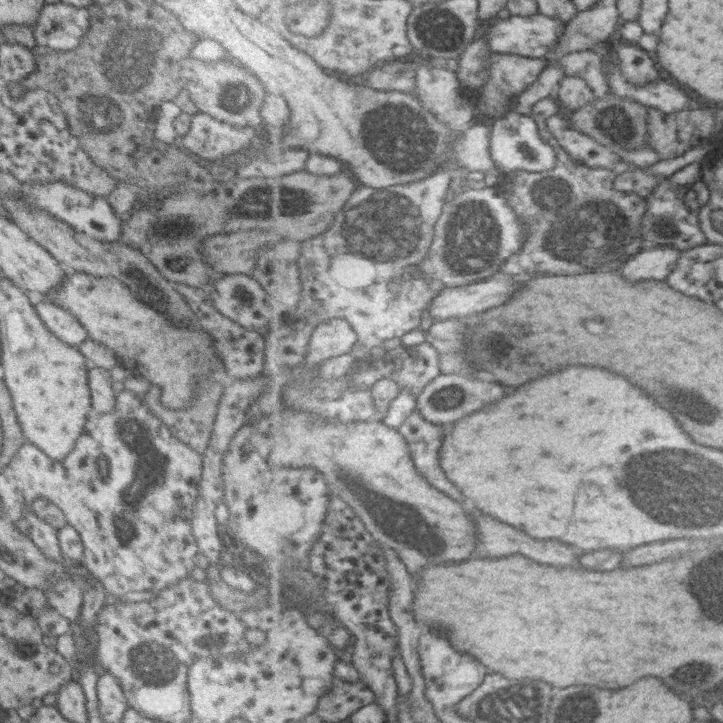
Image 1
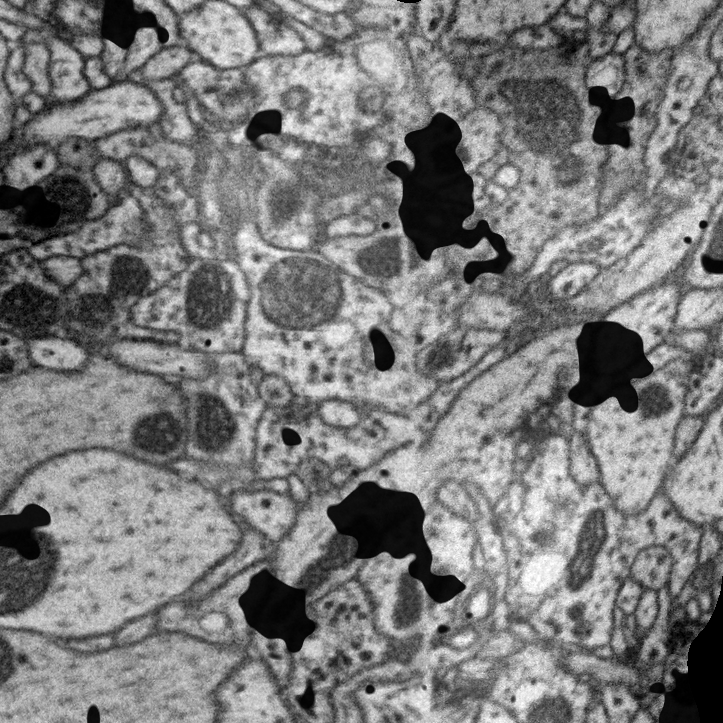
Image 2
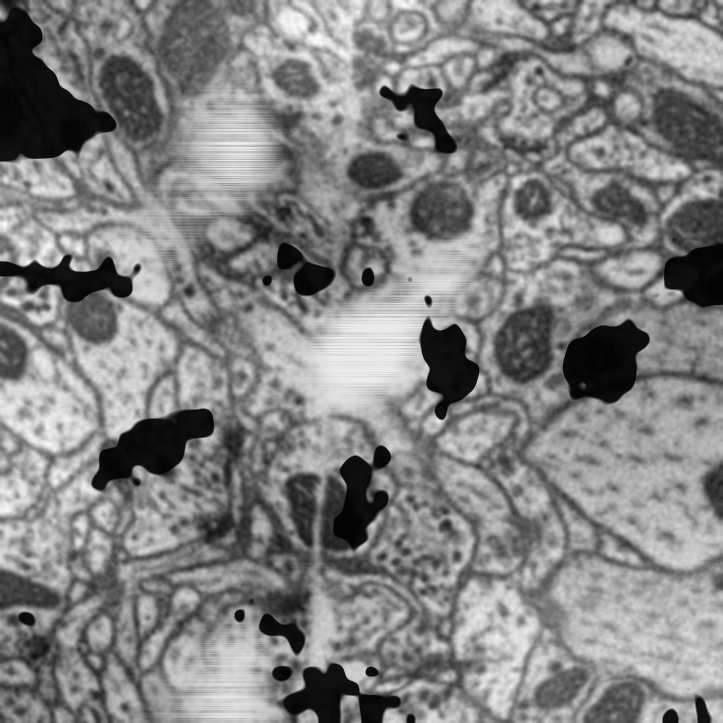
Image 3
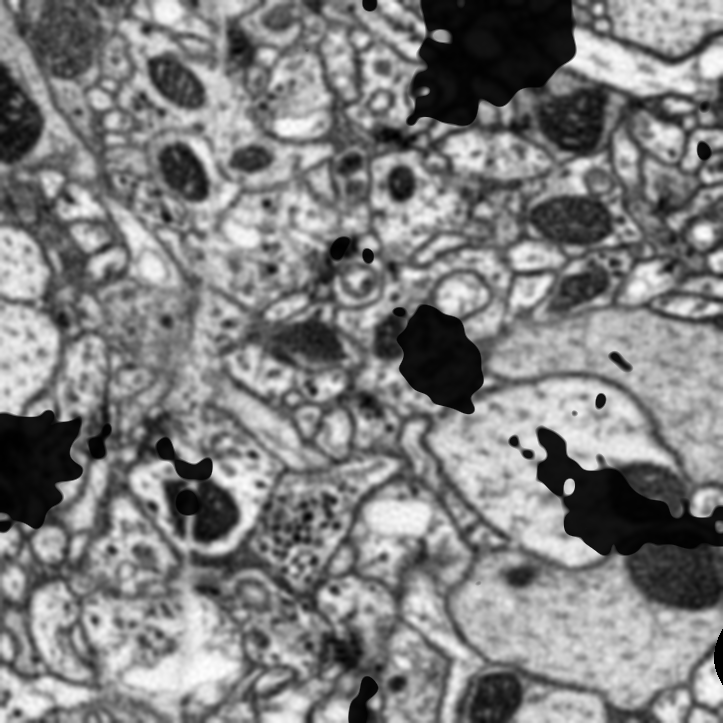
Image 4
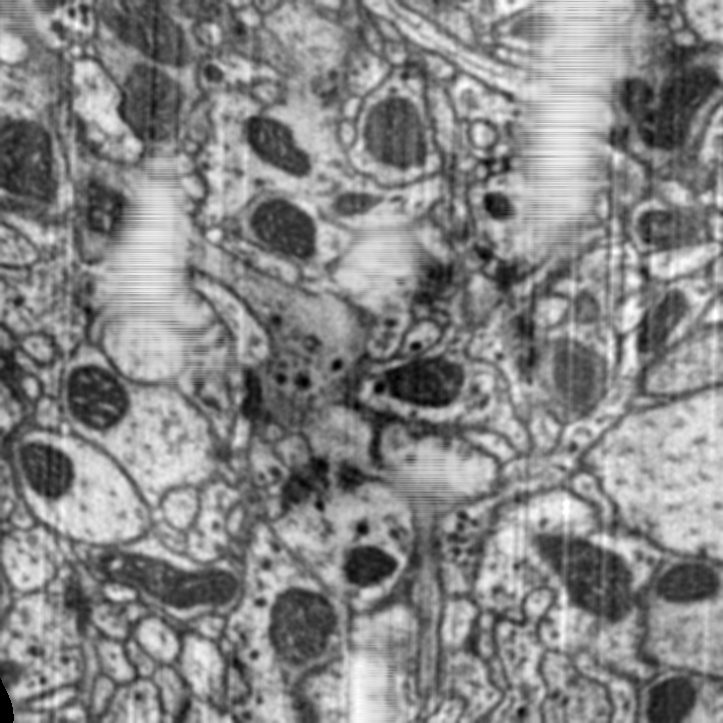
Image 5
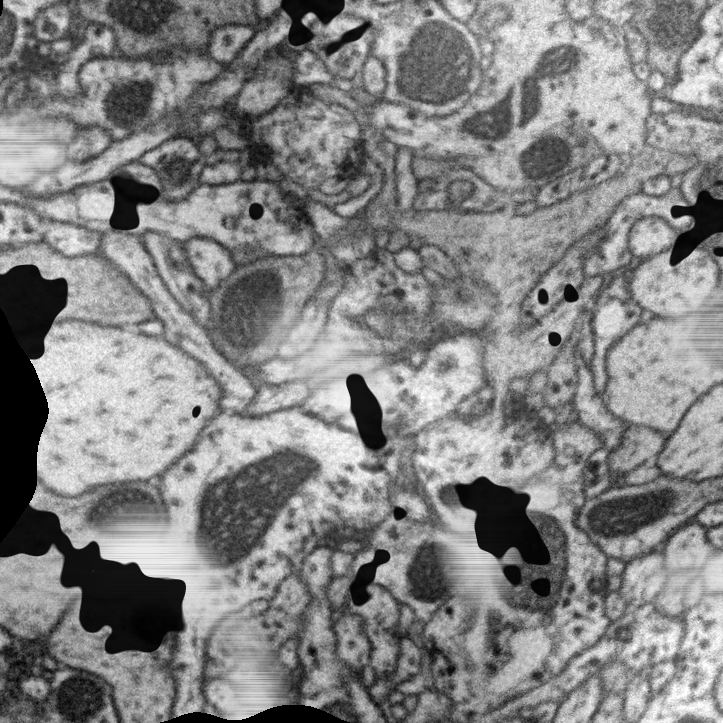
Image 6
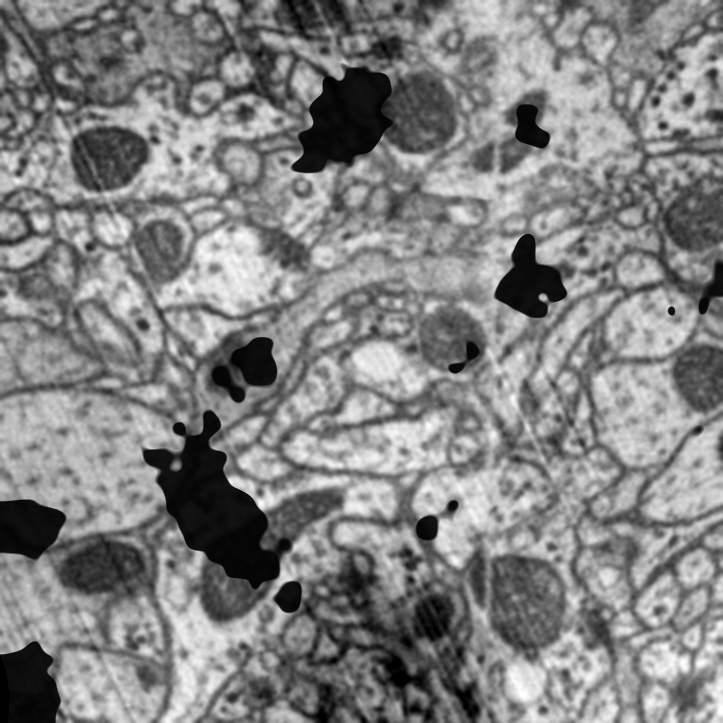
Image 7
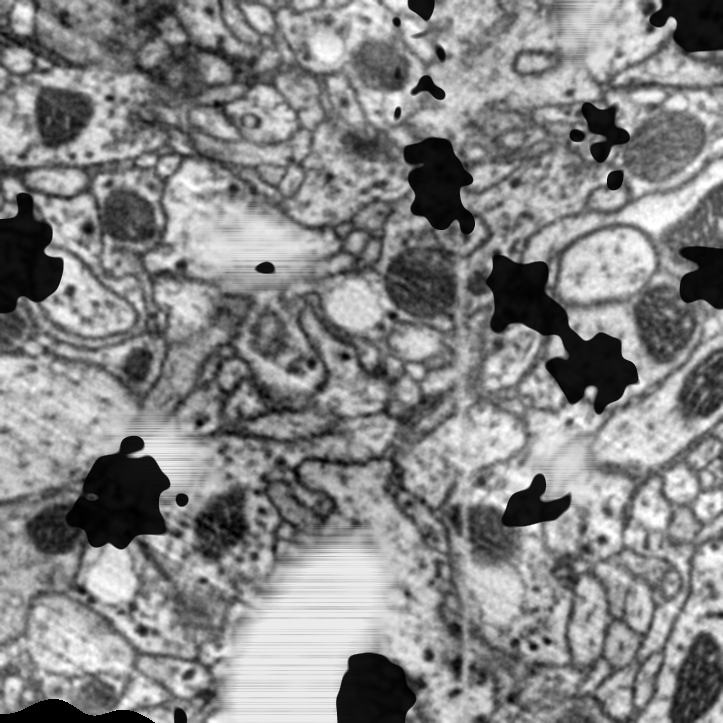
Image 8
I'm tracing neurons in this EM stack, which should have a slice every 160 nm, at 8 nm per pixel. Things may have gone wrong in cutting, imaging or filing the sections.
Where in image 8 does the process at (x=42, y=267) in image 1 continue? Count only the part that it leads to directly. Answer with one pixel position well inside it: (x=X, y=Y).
(x=612, y=264)

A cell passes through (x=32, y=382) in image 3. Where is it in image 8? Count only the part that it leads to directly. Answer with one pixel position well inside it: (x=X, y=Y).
(x=719, y=375)

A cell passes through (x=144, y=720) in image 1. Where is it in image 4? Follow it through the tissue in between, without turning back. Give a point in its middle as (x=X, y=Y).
(x=50, y=609)

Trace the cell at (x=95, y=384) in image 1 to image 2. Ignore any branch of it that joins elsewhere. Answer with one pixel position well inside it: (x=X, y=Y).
(x=583, y=468)

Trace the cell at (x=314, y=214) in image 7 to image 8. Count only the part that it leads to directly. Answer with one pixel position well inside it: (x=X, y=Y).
(x=275, y=123)

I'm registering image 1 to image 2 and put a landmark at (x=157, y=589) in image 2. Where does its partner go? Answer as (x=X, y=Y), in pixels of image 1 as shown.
(x=541, y=515)

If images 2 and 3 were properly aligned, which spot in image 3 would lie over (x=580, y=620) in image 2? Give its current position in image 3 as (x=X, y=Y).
(x=162, y=533)

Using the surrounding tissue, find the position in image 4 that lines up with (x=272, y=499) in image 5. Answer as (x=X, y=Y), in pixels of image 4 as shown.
(x=133, y=439)

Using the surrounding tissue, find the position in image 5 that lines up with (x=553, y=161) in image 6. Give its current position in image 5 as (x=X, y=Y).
(x=276, y=234)

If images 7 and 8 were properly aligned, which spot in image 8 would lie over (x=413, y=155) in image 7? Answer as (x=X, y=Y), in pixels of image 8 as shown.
(x=372, y=99)

